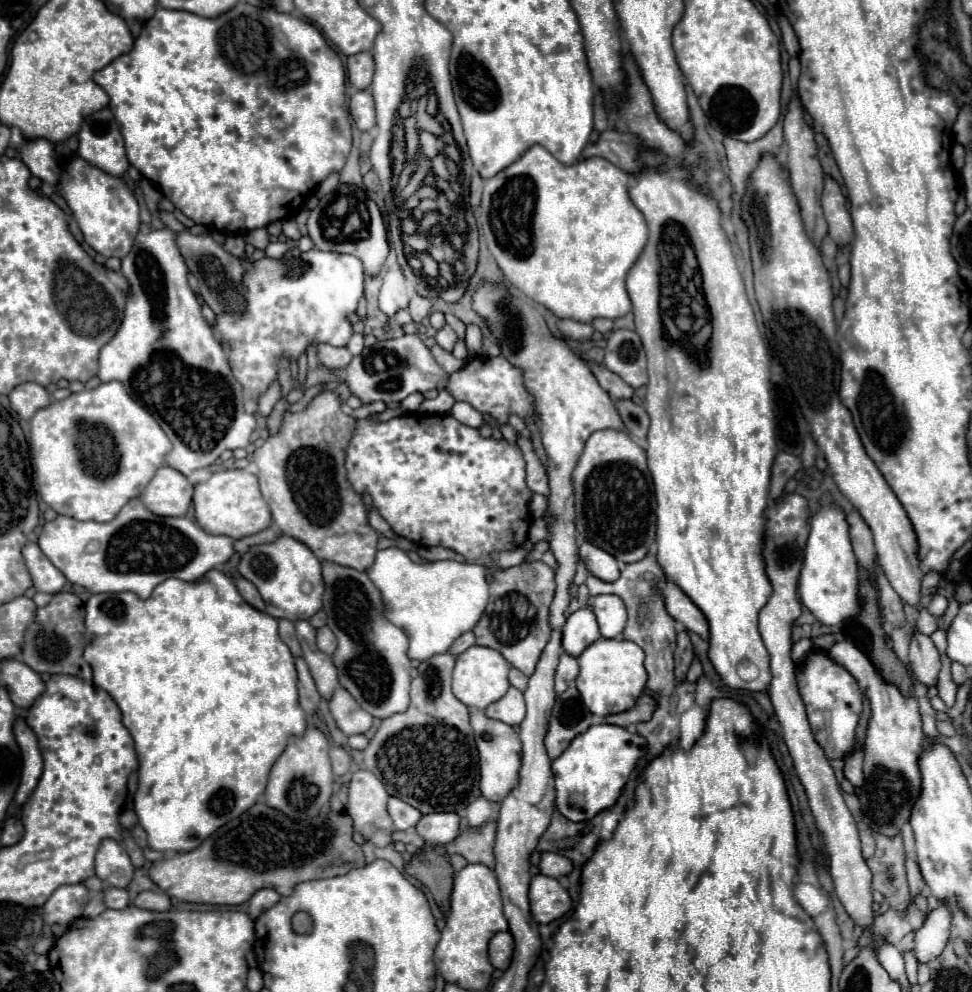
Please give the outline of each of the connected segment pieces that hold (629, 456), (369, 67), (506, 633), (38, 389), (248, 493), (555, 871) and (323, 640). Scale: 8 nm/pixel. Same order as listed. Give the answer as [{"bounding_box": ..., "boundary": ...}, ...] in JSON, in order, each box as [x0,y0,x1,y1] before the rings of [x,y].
[{"bounding_box":[572,431,656,563],"boundary":[[[596,431],[586,441],[572,477],[580,539],[598,545],[622,563],[644,559],[656,539],[656,495],[646,465],[646,451],[638,447],[626,431]]]},{"bounding_box":[348,53,374,89],"boundary":[[[356,53],[348,57],[348,79],[356,89],[366,89],[372,85],[372,75],[374,75],[374,59],[372,53]]]},{"bounding_box":[474,561,554,675],"boundary":[[[526,561],[518,567],[496,571],[494,573],[494,583],[490,585],[490,603],[486,607],[486,613],[482,615],[482,619],[474,627],[476,645],[496,649],[498,653],[504,655],[504,659],[510,665],[514,665],[516,669],[520,669],[526,675],[532,675],[534,669],[536,669],[536,663],[540,659],[540,653],[542,653],[542,649],[548,641],[548,633],[550,633],[548,607],[550,607],[552,595],[554,595],[554,569],[544,565],[542,561]]]},{"bounding_box":[8,383,50,419],"boundary":[[[22,383],[14,387],[14,391],[8,397],[12,409],[18,413],[20,419],[32,419],[32,415],[40,407],[48,407],[50,403],[50,393],[38,383]]]},{"bounding_box":[192,469,272,539],"boundary":[[[226,469],[214,473],[208,481],[196,485],[192,501],[198,525],[212,535],[228,535],[232,539],[242,539],[268,529],[272,523],[270,507],[260,495],[258,477],[244,469]]]},{"bounding_box":[538,853,572,877],"boundary":[[[542,853],[538,869],[542,875],[562,877],[562,875],[568,875],[572,871],[572,861],[558,855],[558,853]]]},{"bounding_box":[316,627,336,655],"boundary":[[[320,627],[316,639],[318,639],[318,649],[320,651],[324,651],[326,655],[334,653],[334,649],[336,649],[336,637],[334,637],[334,633],[328,627]]]}]

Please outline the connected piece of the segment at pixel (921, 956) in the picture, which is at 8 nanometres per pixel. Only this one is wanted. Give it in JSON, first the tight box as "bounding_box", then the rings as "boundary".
{"bounding_box":[914,901,954,963],"boundary":[[[938,901],[938,907],[934,907],[928,915],[922,927],[916,931],[914,937],[914,955],[918,963],[930,963],[932,959],[938,959],[944,951],[950,935],[954,911],[944,903]]]}

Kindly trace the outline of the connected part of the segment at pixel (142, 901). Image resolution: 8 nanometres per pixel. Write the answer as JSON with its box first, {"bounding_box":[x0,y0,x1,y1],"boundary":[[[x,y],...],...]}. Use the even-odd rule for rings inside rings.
{"bounding_box":[134,891,172,911],"boundary":[[[142,891],[134,899],[134,905],[140,909],[148,909],[148,911],[170,911],[172,909],[170,897],[164,893],[156,893],[156,891]]]}

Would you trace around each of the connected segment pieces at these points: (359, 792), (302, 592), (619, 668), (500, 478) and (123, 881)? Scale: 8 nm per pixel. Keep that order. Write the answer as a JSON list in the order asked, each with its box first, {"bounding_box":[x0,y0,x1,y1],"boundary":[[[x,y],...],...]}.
[{"bounding_box":[348,769,392,847],"boundary":[[[358,769],[348,783],[348,815],[354,821],[354,829],[378,847],[392,843],[392,819],[386,811],[388,793],[384,783],[368,769]]]},{"bounding_box":[238,535,324,621],"boundary":[[[282,535],[272,543],[250,547],[242,555],[238,571],[242,577],[246,577],[258,587],[266,603],[266,613],[276,619],[290,619],[290,621],[310,619],[316,611],[322,609],[324,597],[322,565],[316,559],[316,555],[312,555],[312,551],[308,551],[308,547],[304,547],[304,543],[300,543],[298,539]]]},{"bounding_box":[576,637,648,717],"boundary":[[[600,637],[596,643],[584,649],[584,653],[578,657],[578,663],[580,673],[576,677],[576,689],[580,691],[582,703],[598,717],[632,709],[636,699],[642,695],[648,679],[644,669],[644,651],[626,639]]]},{"bounding_box":[346,415,532,569],"boundary":[[[402,415],[384,423],[374,423],[372,417],[358,421],[356,433],[348,445],[346,451],[346,471],[348,471],[348,479],[352,483],[352,487],[358,493],[364,493],[364,489],[372,495],[372,501],[376,505],[376,509],[380,511],[380,515],[388,521],[388,525],[394,529],[396,535],[406,537],[410,541],[414,541],[420,547],[446,547],[452,549],[456,553],[460,553],[468,563],[480,563],[482,567],[492,569],[494,563],[494,553],[498,551],[514,551],[518,549],[526,539],[528,539],[528,529],[530,529],[530,499],[532,499],[532,491],[526,485],[526,461],[524,455],[520,451],[518,445],[508,443],[506,439],[494,439],[494,437],[482,437],[478,429],[462,425],[460,421],[452,419],[450,415]]]},{"bounding_box":[96,839,134,887],"boundary":[[[104,839],[96,853],[96,877],[106,887],[126,887],[132,875],[134,865],[122,845],[114,839]]]}]

